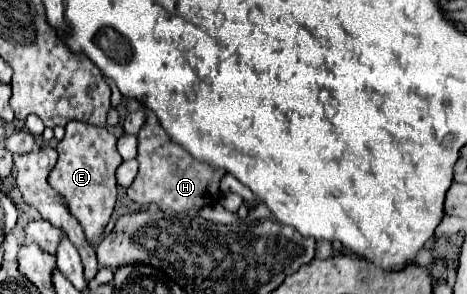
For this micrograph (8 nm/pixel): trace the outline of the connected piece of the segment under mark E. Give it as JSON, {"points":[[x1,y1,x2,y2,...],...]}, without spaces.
{"points":[[69,122,65,138,57,144,59,160,49,174,49,184,67,200,71,214,81,224,89,244,95,244,111,218,117,198,115,170,123,162,117,152,117,138,107,128,95,128,85,122]]}

